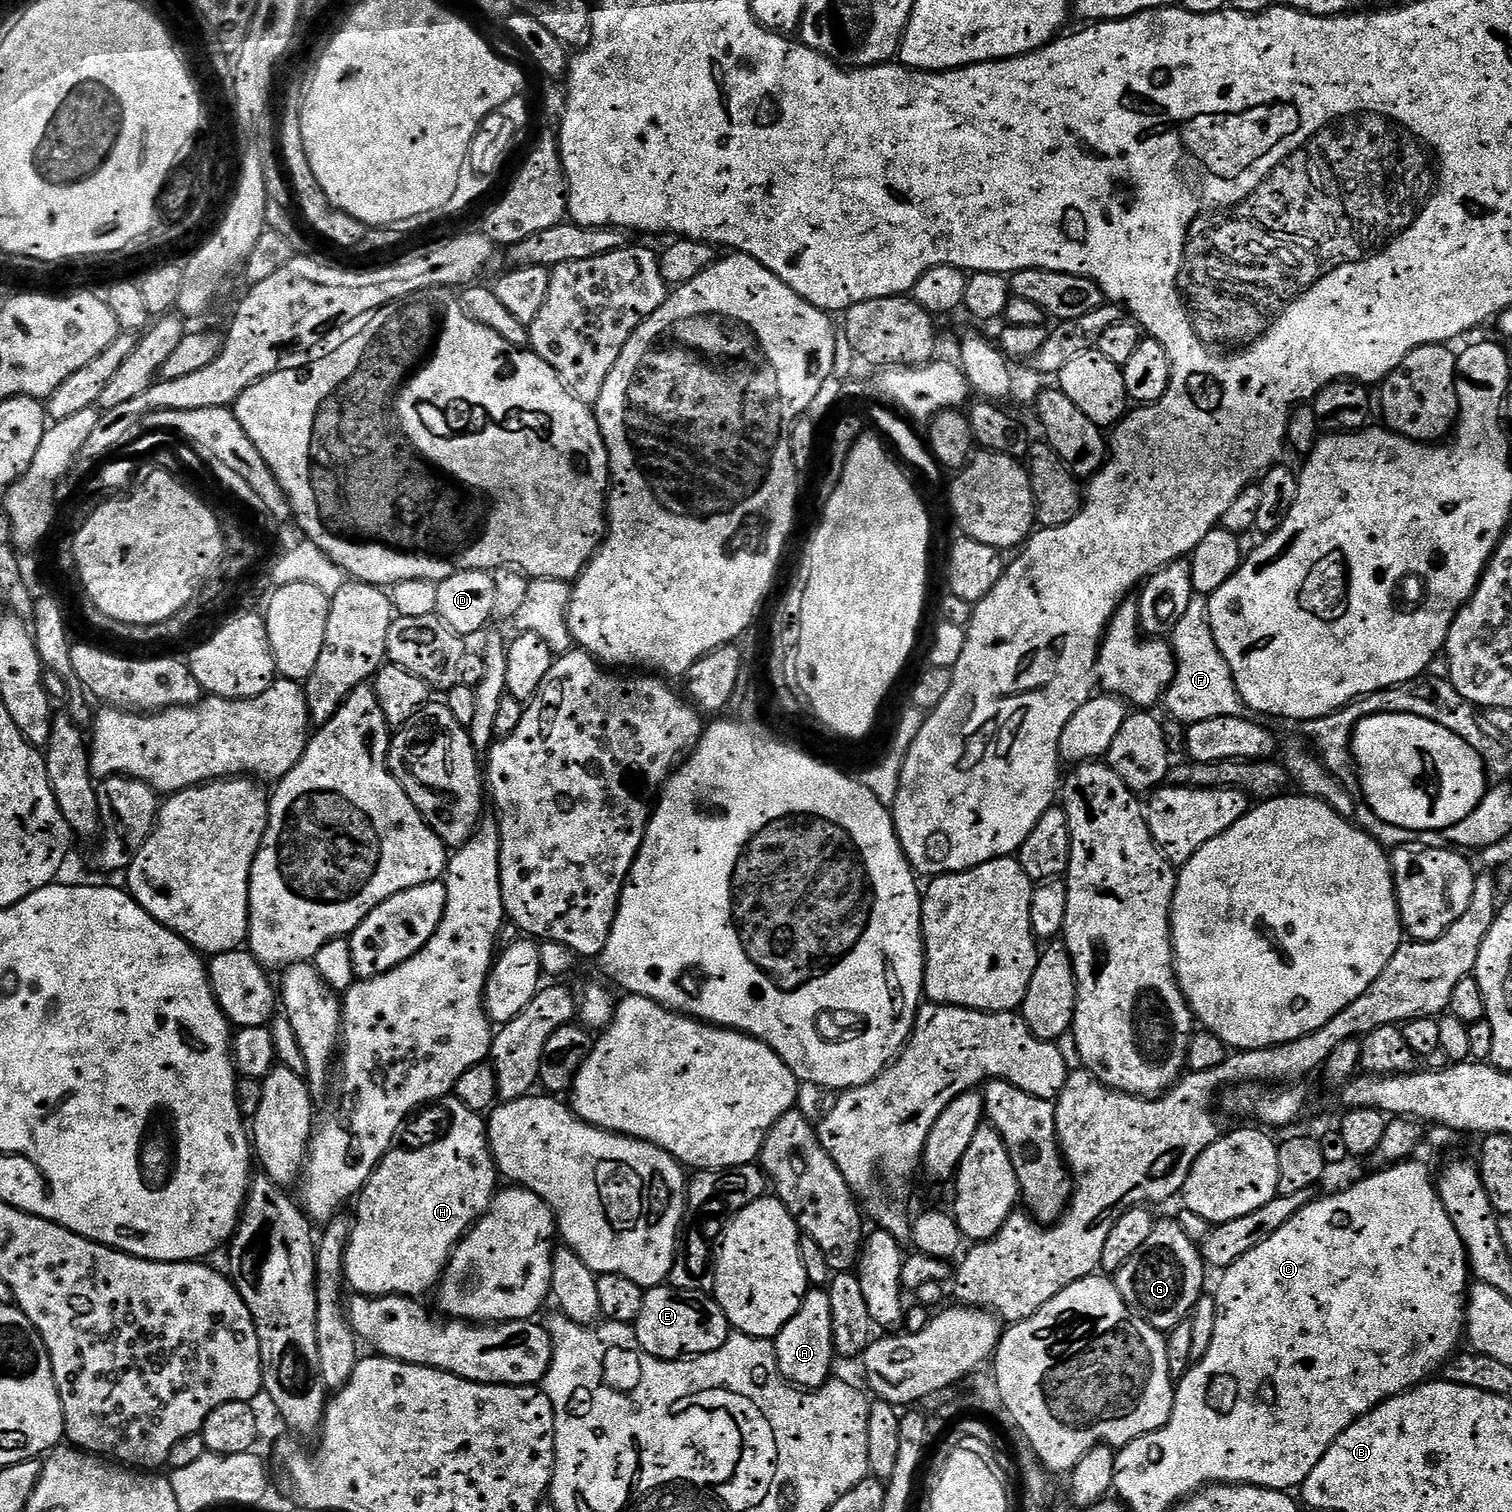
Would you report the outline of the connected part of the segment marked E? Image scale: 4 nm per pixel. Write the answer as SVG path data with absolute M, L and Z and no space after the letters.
M671 1286L645 1291L642 1314L638 1314L634 1327L642 1350L659 1360L705 1356L723 1346L730 1335L728 1319L716 1299L698 1292L680 1292Z

